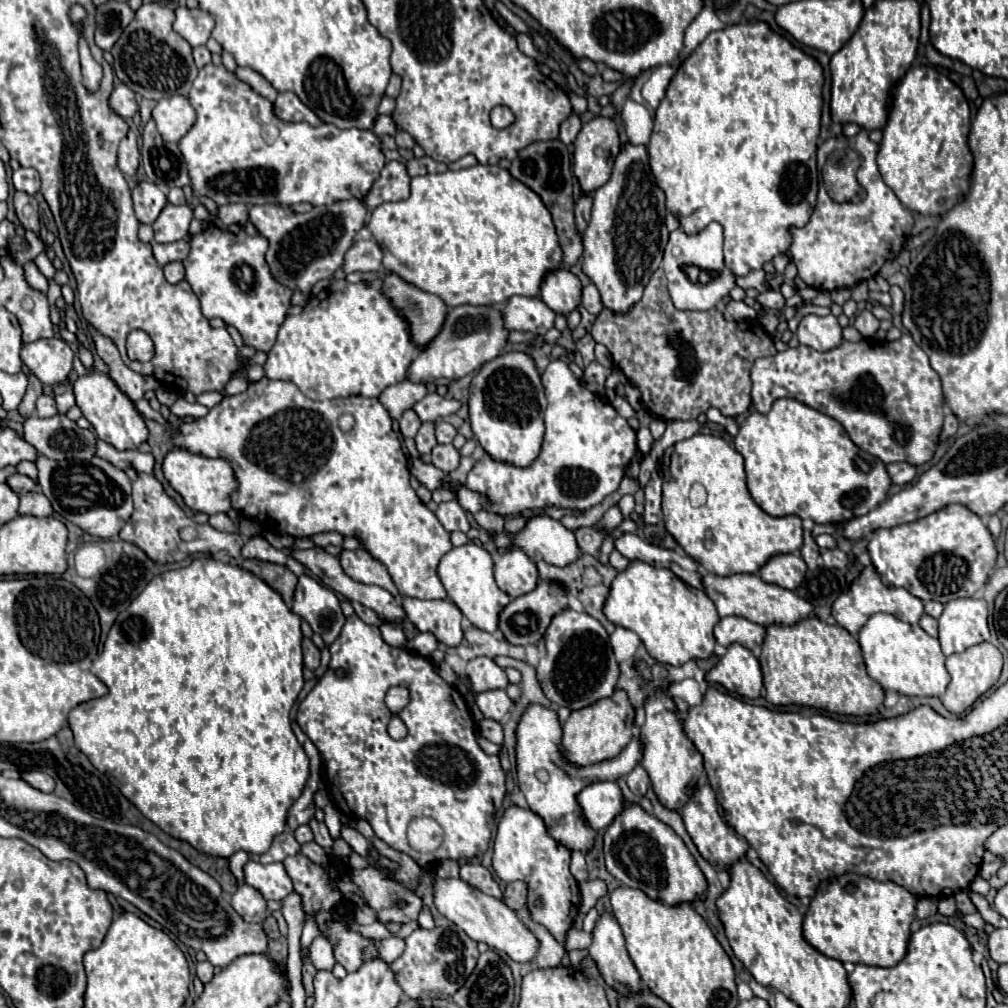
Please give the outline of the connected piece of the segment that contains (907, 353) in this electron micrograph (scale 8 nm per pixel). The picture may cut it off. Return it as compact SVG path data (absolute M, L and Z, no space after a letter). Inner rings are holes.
M902 335L898 341L862 339L858 343L842 341L830 351L816 351L806 345L786 349L772 357L760 357L752 365L752 405L758 413L768 413L776 399L796 399L842 423L850 439L864 451L878 457L882 463L906 461L924 465L934 457L940 443L944 419L944 393L938 373L930 367L928 355L914 343L912 335Z

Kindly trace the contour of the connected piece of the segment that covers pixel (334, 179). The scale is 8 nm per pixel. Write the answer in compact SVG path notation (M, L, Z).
M208 63L202 67L190 89L188 101L196 109L198 119L178 145L186 159L194 193L206 195L218 205L240 201L246 205L294 205L300 201L312 205L330 205L344 199L364 199L384 167L380 139L372 131L338 129L332 123L312 127L304 121L282 121L274 115L272 103L266 97L256 93L248 83L240 81L236 73L228 71L224 65Z

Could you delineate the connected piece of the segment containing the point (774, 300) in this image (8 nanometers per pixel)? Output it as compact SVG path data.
M772 289L760 293L758 295L758 303L764 305L764 307L772 307L776 311L782 311L786 307L786 299L782 297L782 293L780 291L772 291Z

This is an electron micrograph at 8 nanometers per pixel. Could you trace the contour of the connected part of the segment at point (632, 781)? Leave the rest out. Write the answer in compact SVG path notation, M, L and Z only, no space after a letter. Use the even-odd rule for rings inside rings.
M638 763L638 765L626 775L626 783L628 783L628 787L632 789L634 795L644 797L646 791L648 791L648 787L650 787L650 777L648 777L646 769Z

